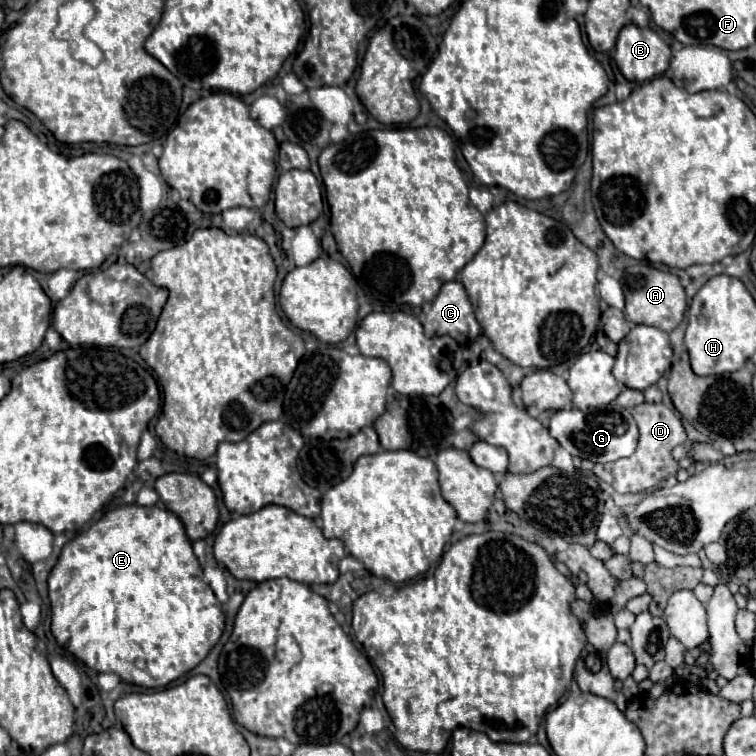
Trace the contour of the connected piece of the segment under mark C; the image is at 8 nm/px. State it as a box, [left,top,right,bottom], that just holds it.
[420,281,481,345]

